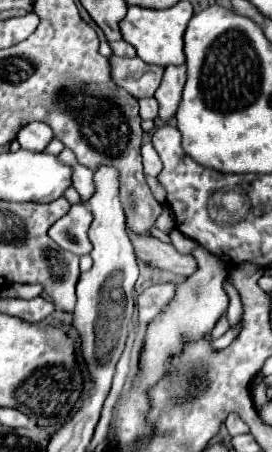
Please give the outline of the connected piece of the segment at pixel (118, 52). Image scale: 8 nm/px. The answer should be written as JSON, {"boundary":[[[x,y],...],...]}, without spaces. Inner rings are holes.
{"boundary":[[[125,40],[111,42],[109,46],[113,48],[113,54],[115,54],[115,56],[135,56],[135,48],[133,48],[131,44],[127,44]]]}

